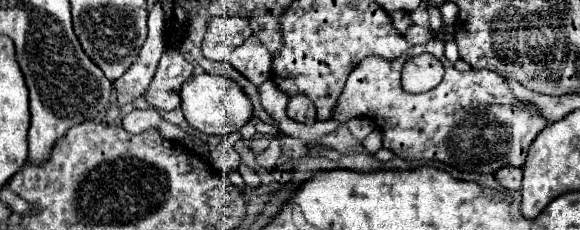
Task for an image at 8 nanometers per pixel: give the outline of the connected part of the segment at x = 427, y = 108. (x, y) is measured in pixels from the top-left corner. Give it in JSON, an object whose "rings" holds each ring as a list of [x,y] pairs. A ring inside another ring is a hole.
{"rings":[[[432,38],[424,46],[408,48],[408,52],[404,56],[400,56],[398,60],[392,60],[392,62],[388,62],[380,56],[364,58],[348,76],[348,82],[346,82],[346,88],[340,96],[340,104],[334,114],[334,120],[346,124],[348,118],[356,118],[356,116],[366,116],[366,118],[374,120],[374,124],[382,130],[384,148],[392,150],[398,158],[438,160],[438,162],[444,162],[444,164],[456,168],[456,170],[478,172],[478,174],[494,174],[498,168],[508,166],[508,164],[522,168],[526,162],[530,144],[534,142],[538,132],[544,130],[544,126],[546,126],[546,120],[540,116],[540,112],[536,112],[536,108],[532,110],[530,104],[524,104],[524,102],[516,100],[516,96],[512,96],[512,90],[508,88],[504,76],[490,72],[490,70],[458,72],[452,66],[452,62],[446,60],[444,42],[438,38]],[[422,52],[434,54],[444,64],[444,68],[446,68],[444,80],[436,88],[432,88],[424,94],[408,94],[400,88],[400,72],[402,72],[402,66],[408,58],[422,54]]]}

